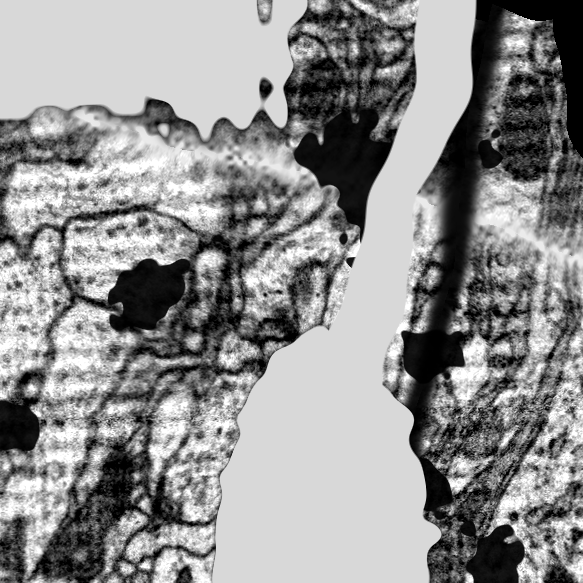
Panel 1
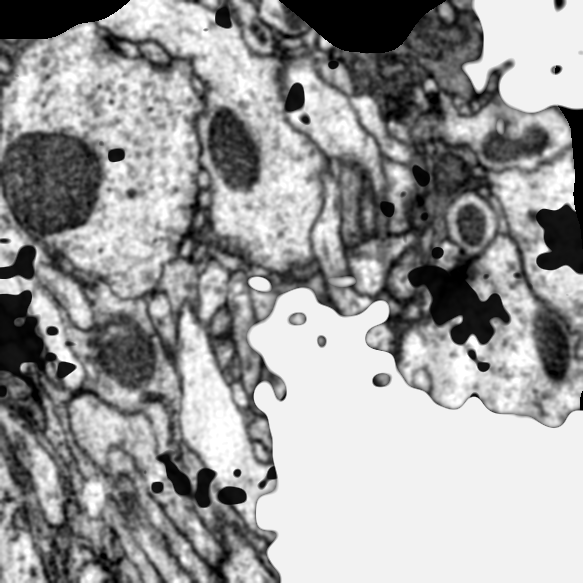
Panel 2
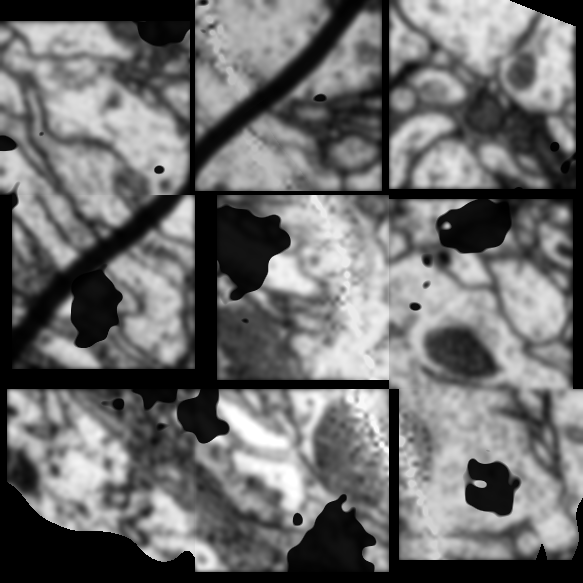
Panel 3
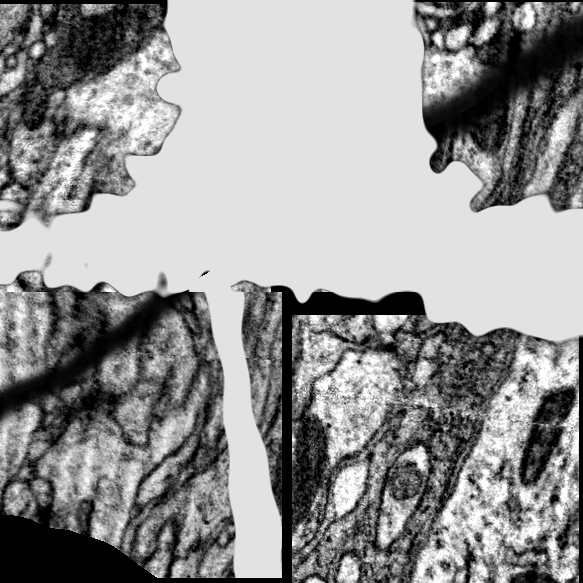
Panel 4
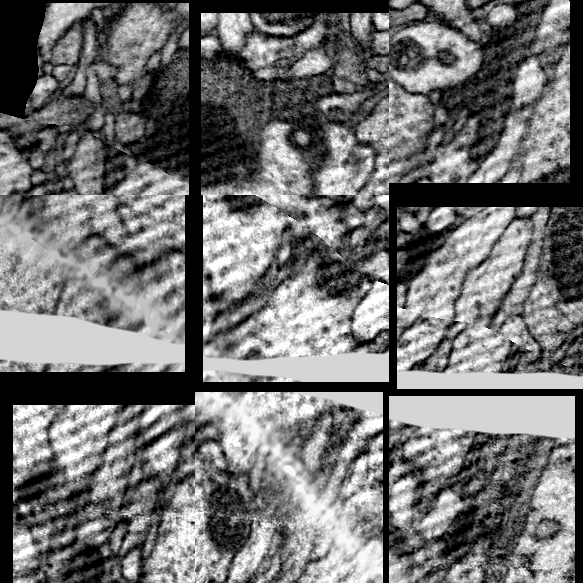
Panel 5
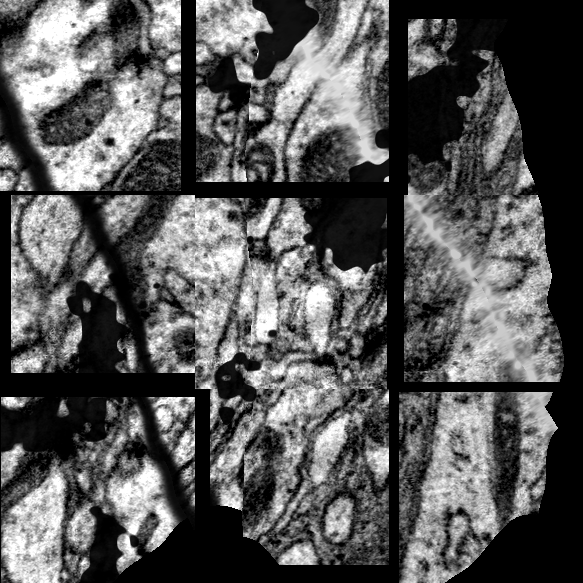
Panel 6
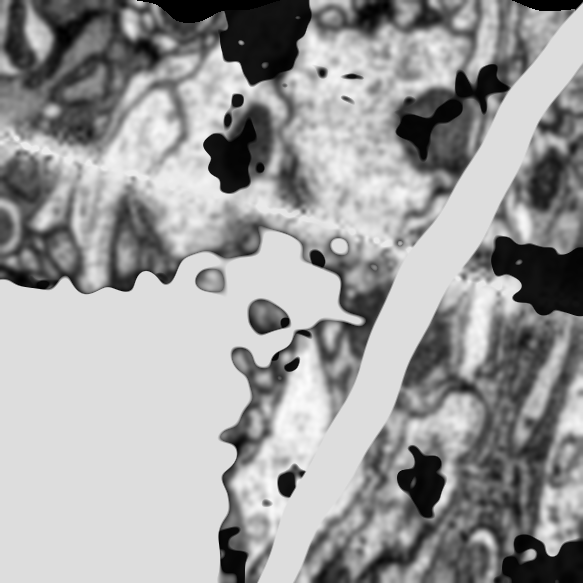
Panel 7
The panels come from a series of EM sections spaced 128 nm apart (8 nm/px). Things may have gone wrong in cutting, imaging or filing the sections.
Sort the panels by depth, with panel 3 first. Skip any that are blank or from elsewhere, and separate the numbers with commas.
3, 2, 7, 4, 6, 5, 1

